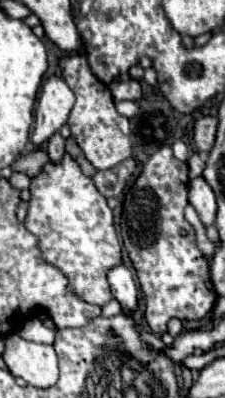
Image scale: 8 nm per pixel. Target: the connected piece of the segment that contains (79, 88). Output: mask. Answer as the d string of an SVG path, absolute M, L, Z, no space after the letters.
M65 56L59 58L59 68L61 68L61 78L67 82L67 86L75 94L75 106L69 114L69 128L71 136L77 140L79 148L83 150L85 158L97 168L97 170L107 170L113 168L115 164L123 162L125 158L131 158L131 128L129 128L129 118L121 116L115 110L111 90L95 78L91 72L87 58L85 56Z

